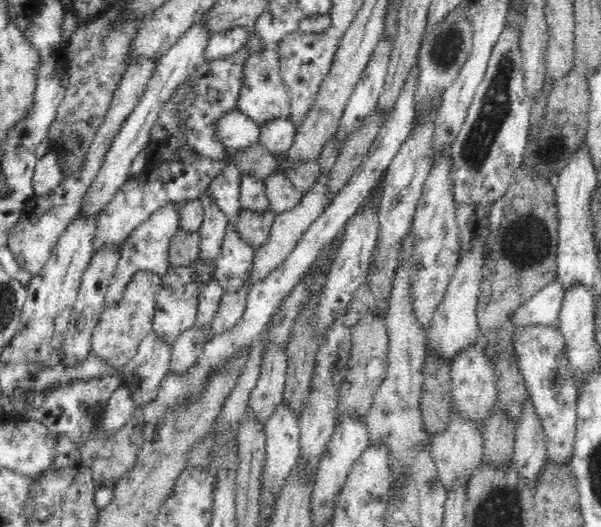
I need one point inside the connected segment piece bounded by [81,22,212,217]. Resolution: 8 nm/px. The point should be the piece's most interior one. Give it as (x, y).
(180, 61)

